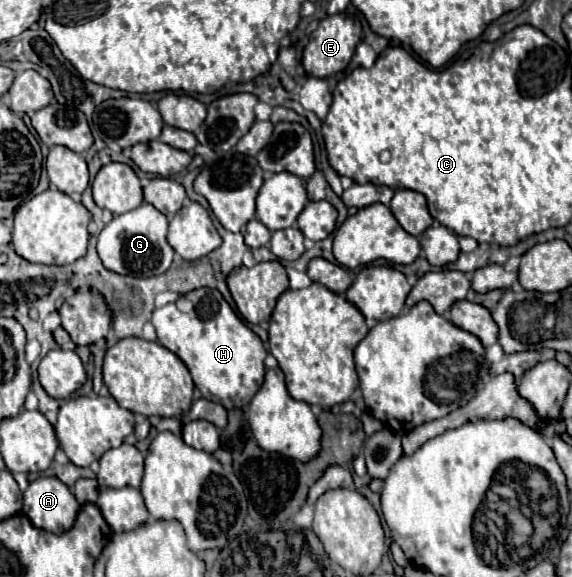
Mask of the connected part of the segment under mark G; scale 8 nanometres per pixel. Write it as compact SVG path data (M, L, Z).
M143 202L135 210L113 216L97 238L97 252L105 268L127 276L157 276L163 274L171 262L175 250L167 242L167 216L155 210L149 202Z

